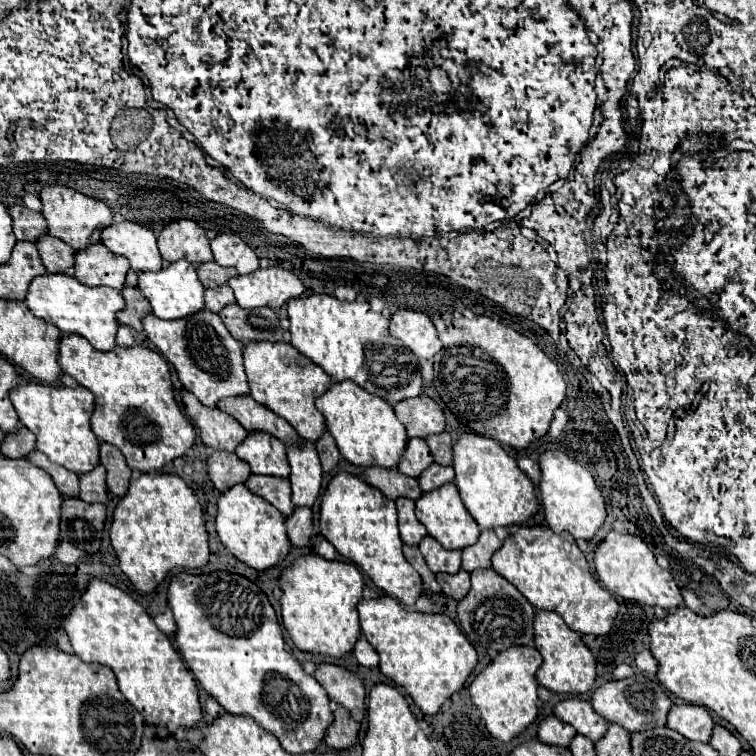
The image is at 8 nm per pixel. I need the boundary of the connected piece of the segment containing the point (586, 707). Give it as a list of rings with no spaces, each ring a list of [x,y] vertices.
[[[565,698],[557,702],[553,714],[559,720],[569,722],[579,734],[583,734],[591,742],[597,742],[607,730],[607,720],[603,716],[597,716],[597,712],[593,712],[591,708],[591,702],[581,698]]]

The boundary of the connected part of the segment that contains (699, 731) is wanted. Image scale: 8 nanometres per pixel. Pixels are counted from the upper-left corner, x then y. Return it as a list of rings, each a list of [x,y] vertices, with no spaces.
[[[673,704],[667,716],[667,726],[677,730],[689,740],[709,742],[713,730],[713,718],[705,706],[697,704]]]

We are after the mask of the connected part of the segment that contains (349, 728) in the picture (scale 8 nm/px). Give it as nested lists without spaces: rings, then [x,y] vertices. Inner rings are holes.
[[[335,706],[333,724],[325,732],[325,742],[335,750],[345,750],[355,744],[359,732],[359,724],[351,718],[351,714],[343,706]]]

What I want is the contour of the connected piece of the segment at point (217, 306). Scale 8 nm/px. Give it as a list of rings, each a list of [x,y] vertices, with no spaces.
[[[223,284],[221,288],[207,288],[205,290],[205,308],[209,312],[219,312],[223,306],[233,304],[233,302],[235,302],[233,290],[227,284]]]

